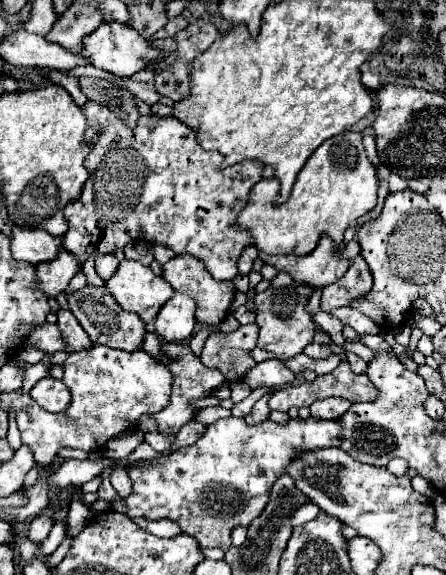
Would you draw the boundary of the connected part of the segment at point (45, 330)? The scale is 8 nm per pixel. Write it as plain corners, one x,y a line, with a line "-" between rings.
38,324
38,328
32,328
28,344
32,344
42,352
56,352
66,348
66,342
56,324

